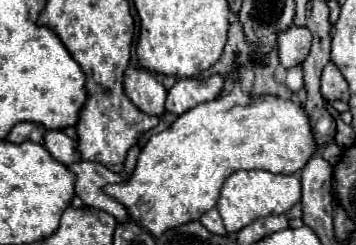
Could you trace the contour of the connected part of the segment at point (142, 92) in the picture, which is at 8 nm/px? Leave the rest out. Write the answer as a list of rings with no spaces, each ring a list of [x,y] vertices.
[[[128,67],[124,73],[124,91],[130,97],[130,101],[146,115],[162,117],[166,113],[166,89],[154,79],[150,71]]]

